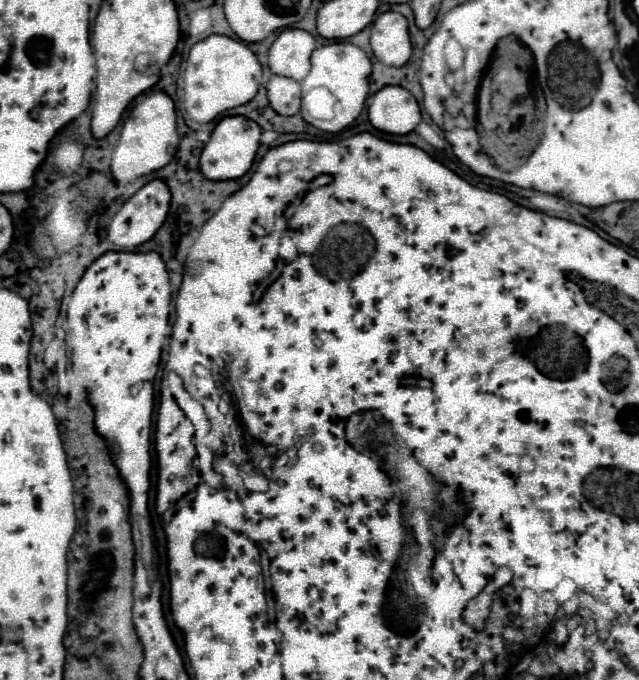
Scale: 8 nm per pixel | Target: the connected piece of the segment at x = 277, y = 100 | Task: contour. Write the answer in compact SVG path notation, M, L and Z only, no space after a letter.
M271 76L271 80L267 82L267 98L277 114L293 116L301 106L301 86L291 78Z

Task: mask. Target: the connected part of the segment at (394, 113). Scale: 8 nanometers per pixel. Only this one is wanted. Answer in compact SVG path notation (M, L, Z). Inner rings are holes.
M383 86L369 102L369 122L389 134L409 134L421 122L413 94L401 86Z

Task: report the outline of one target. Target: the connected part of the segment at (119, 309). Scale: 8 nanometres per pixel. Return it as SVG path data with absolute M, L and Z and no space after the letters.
M105 252L85 270L67 308L65 340L69 348L73 348L71 368L85 382L89 402L95 410L95 428L109 444L113 462L127 484L129 496L147 496L149 488L151 414L155 411L153 378L159 368L165 336L171 334L173 310L169 274L157 252Z

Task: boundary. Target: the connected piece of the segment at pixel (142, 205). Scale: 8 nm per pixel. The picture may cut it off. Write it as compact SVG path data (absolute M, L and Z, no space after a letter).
M151 180L147 182L139 192L135 192L123 206L121 210L113 216L111 226L109 226L109 240L121 248L121 250L131 250L147 240L153 238L153 234L159 230L163 220L167 218L169 212L169 202L171 202L171 192L163 180Z

